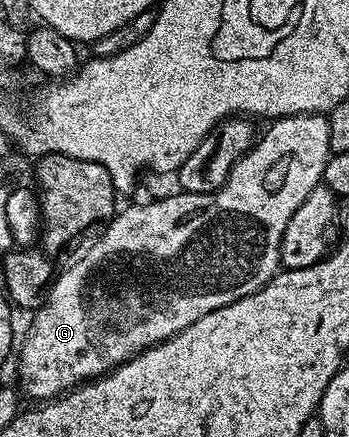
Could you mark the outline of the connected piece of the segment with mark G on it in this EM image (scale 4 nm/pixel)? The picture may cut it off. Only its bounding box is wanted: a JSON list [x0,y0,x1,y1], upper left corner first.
[17,113,332,403]

